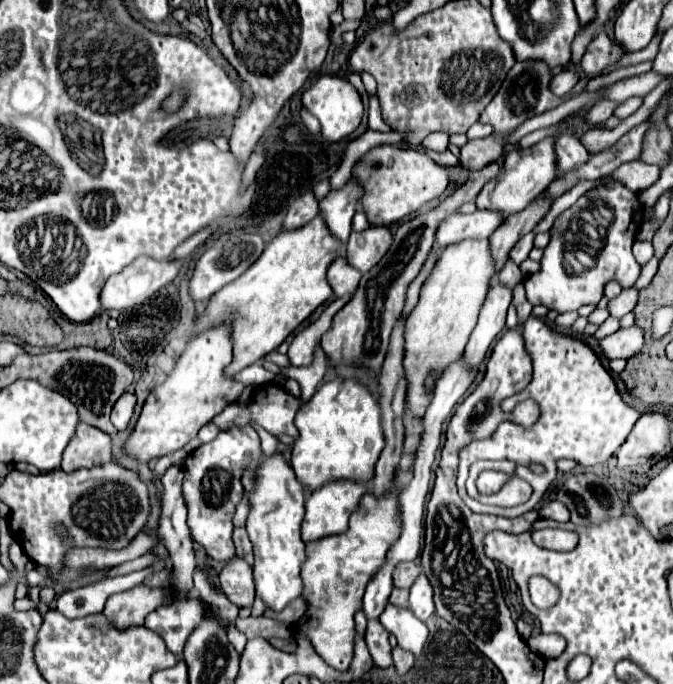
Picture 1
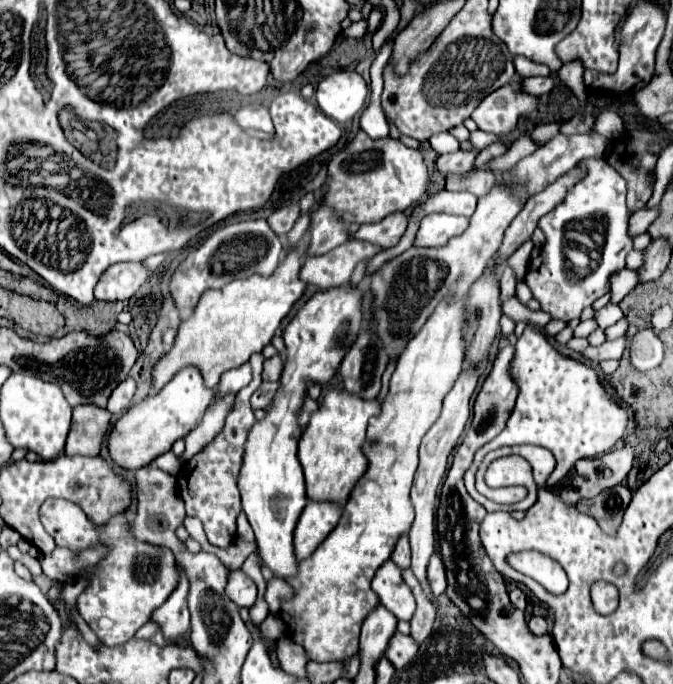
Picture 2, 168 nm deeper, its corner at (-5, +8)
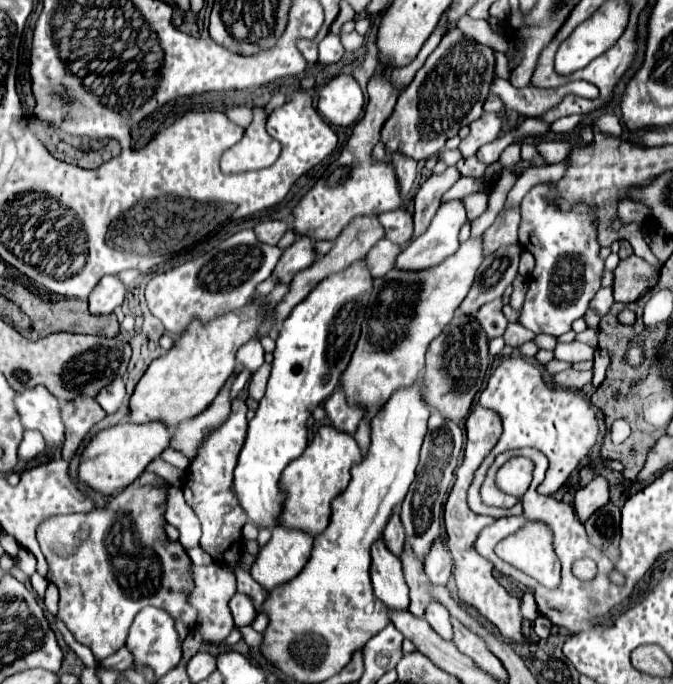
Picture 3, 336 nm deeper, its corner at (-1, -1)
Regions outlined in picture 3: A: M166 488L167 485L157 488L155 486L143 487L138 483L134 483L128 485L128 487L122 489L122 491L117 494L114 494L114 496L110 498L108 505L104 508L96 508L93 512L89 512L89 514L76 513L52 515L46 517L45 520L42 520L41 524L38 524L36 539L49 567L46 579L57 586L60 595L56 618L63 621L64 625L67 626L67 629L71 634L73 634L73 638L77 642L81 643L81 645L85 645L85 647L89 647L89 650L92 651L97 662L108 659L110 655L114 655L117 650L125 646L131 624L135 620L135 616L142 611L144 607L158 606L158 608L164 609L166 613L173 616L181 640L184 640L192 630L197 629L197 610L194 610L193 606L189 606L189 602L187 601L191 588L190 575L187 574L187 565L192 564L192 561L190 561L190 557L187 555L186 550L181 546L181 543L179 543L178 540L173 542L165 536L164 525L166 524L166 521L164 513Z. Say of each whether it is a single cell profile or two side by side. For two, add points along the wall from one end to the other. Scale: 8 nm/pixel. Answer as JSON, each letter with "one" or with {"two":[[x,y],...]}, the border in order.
{"A":"one"}

